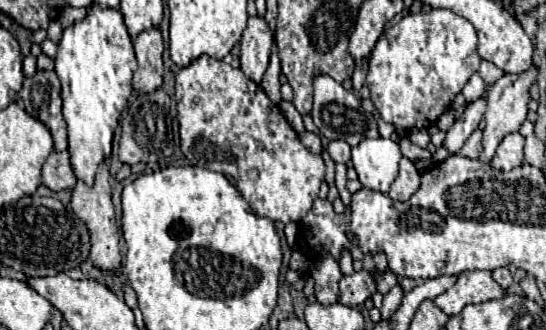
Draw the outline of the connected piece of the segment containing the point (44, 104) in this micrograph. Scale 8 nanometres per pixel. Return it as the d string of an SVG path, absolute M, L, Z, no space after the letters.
M37 71L33 77L27 77L23 81L23 89L19 91L19 97L23 99L25 111L31 117L39 119L49 129L53 143L55 143L55 151L65 151L67 149L67 125L61 115L61 85L59 85L55 71Z

